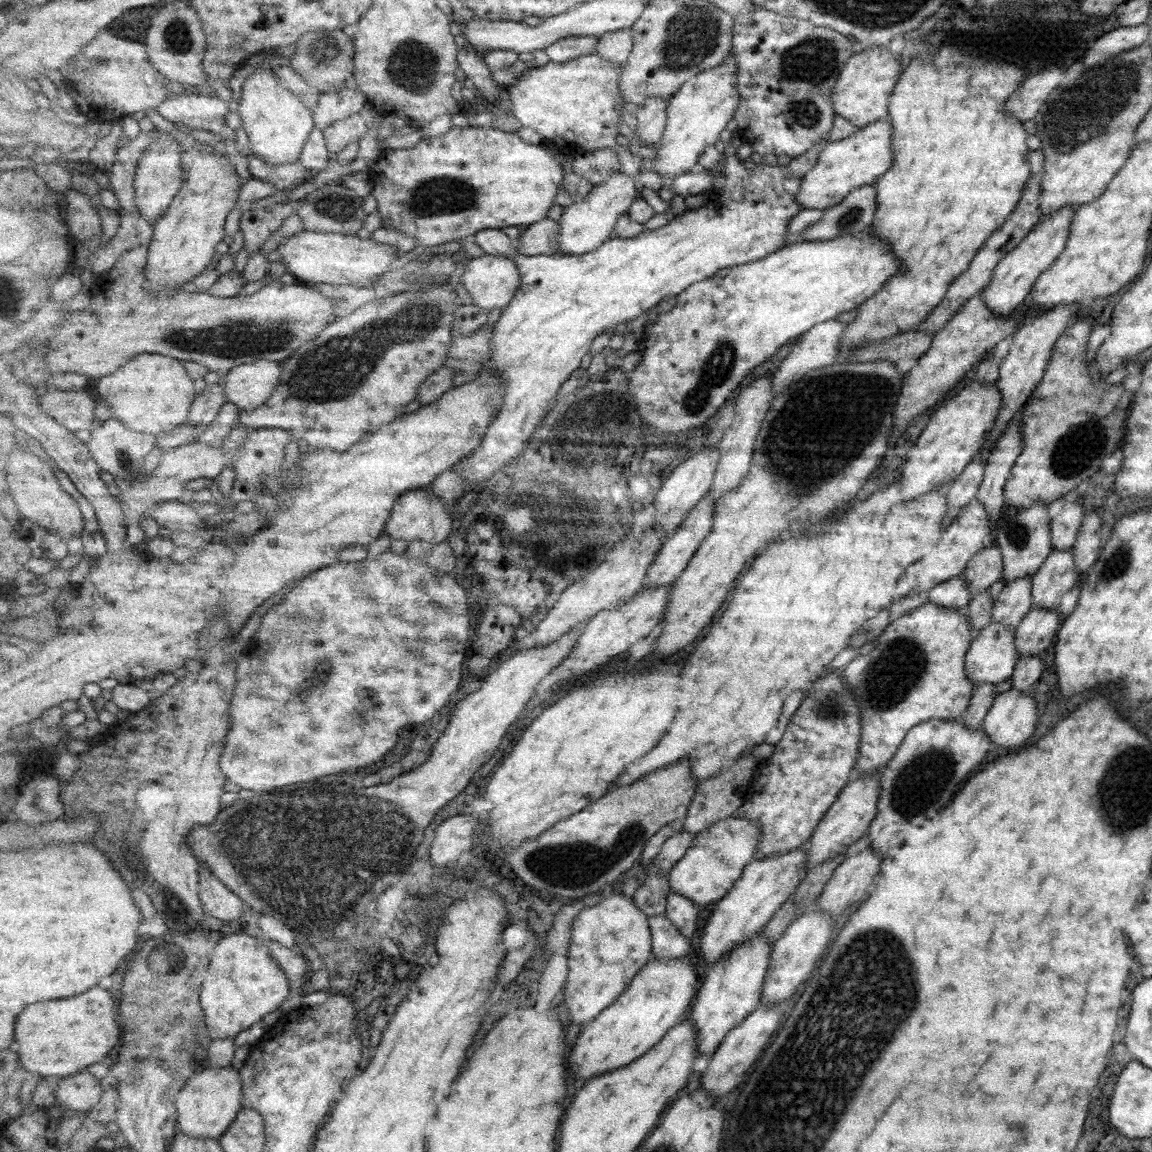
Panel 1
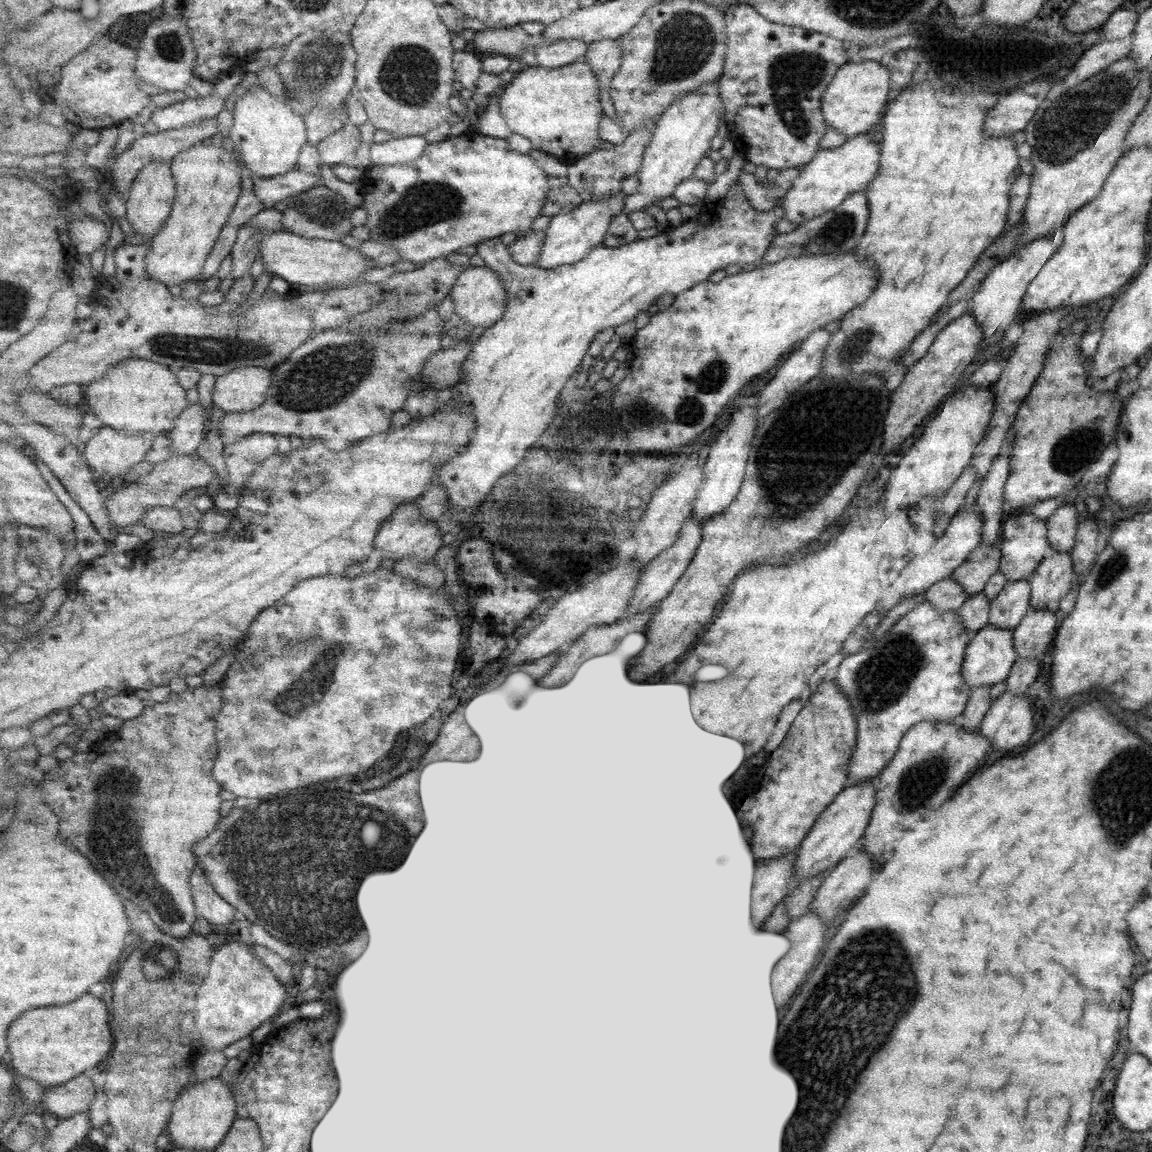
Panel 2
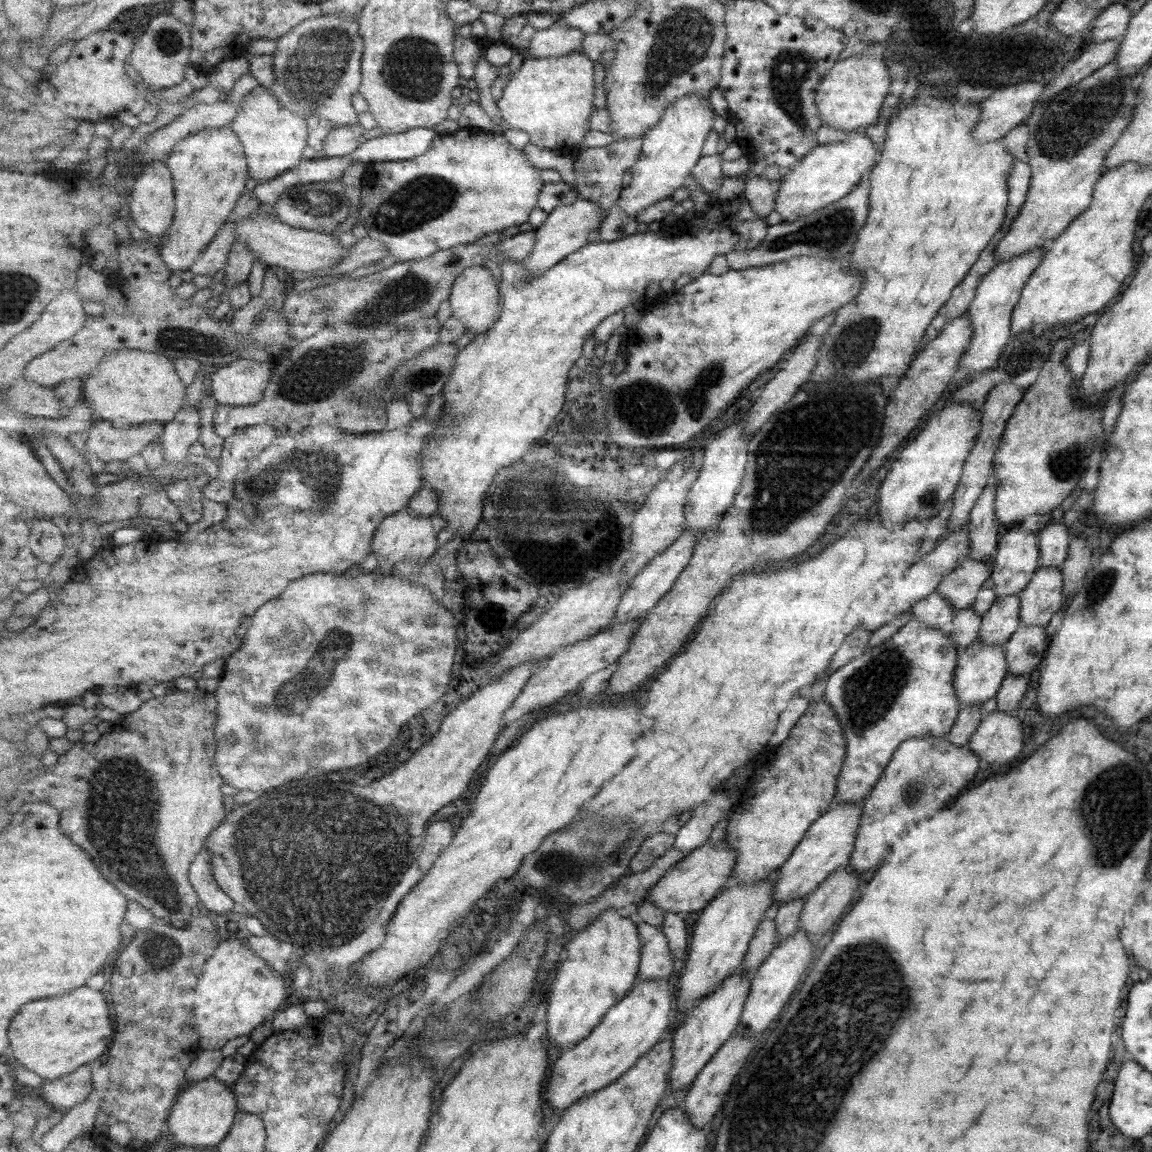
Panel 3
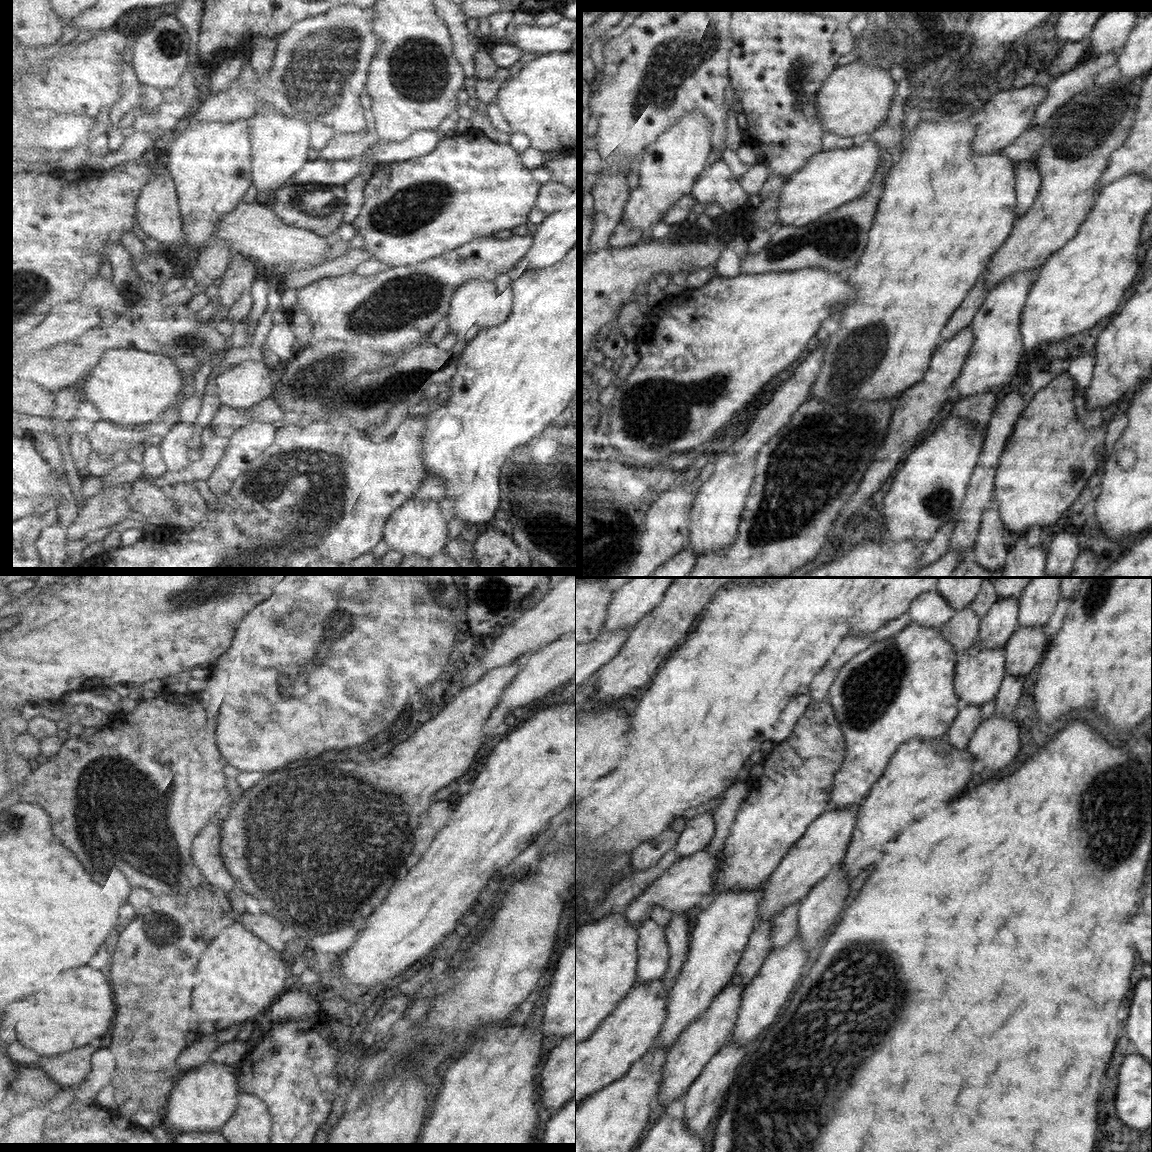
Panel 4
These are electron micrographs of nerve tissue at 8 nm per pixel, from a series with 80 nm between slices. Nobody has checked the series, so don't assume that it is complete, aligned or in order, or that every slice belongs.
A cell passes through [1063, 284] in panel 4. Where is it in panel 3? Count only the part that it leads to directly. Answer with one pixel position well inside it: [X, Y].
[1084, 268]

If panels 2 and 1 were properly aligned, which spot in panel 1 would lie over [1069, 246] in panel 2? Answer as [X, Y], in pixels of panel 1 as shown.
[1065, 253]

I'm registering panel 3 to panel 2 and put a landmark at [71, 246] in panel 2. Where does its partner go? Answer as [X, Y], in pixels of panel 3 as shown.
[75, 239]

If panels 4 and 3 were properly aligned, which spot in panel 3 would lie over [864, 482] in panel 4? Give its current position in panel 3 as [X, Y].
[851, 480]

